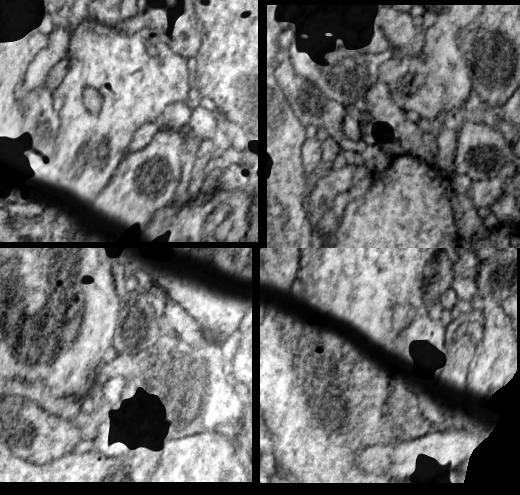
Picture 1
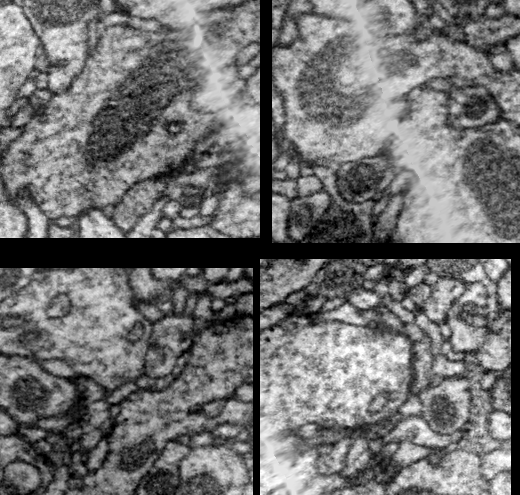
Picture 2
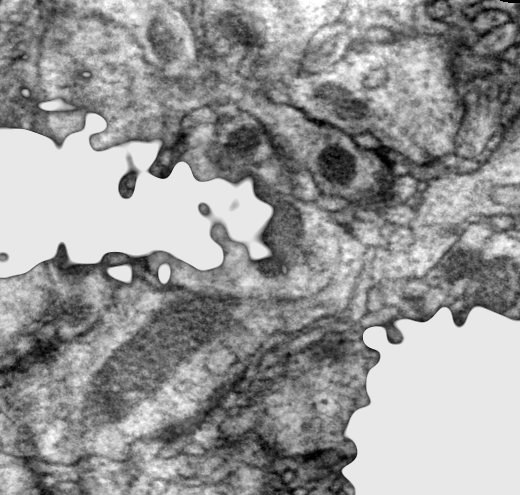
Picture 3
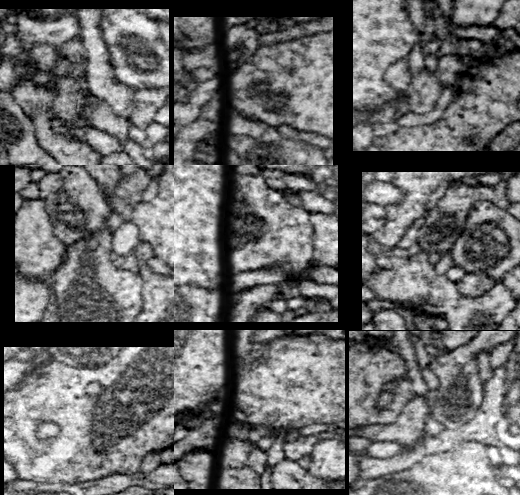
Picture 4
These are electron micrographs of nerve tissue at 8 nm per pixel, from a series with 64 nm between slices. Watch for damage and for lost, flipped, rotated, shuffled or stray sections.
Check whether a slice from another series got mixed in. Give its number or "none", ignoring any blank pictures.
none

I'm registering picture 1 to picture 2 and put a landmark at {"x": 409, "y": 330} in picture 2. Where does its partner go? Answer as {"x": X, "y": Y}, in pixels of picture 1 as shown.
{"x": 396, "y": 151}

